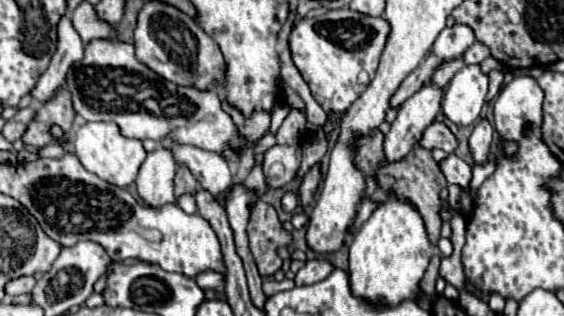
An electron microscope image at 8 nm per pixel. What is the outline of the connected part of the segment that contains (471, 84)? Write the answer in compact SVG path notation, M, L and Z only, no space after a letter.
M467 65L455 73L443 101L445 117L455 125L473 125L485 103L487 83L479 65Z

